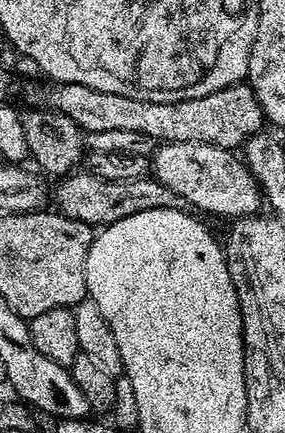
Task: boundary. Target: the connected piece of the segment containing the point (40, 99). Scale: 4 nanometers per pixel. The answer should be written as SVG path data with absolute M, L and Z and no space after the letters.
M44 83L44 86L28 85L24 97L32 107L52 109L71 119L85 134L98 131L127 130L150 135L158 143L189 141L210 143L214 147L239 150L244 142L261 132L265 124L264 112L246 83L231 85L198 99L150 103L142 99L130 99L126 95L114 95L110 91L94 91L94 87L82 87L78 83Z

